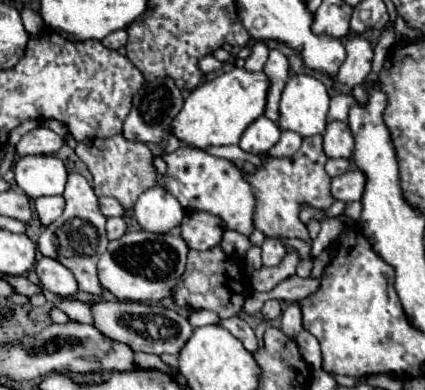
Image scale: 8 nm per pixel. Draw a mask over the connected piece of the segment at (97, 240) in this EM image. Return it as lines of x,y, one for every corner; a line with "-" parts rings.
68,173
64,199
66,199
64,213
54,223
50,223
38,239
40,253
56,259
64,267
68,267
74,273
74,279
82,291
92,293
92,295
100,295
102,285
98,283
98,277
96,277
98,275
96,263
108,245
106,231
104,231
106,217
98,209
98,199
96,199
92,187
88,185
88,181
80,173

